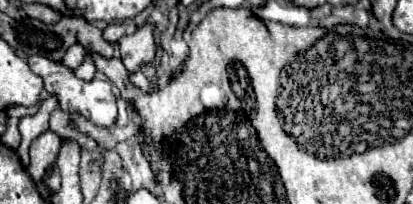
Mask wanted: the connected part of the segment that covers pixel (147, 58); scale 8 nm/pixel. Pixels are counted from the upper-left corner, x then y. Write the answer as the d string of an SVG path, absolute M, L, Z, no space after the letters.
M154 24L140 26L134 34L122 36L118 40L122 62L128 72L136 72L142 66L150 64L156 56L156 44L154 44Z

